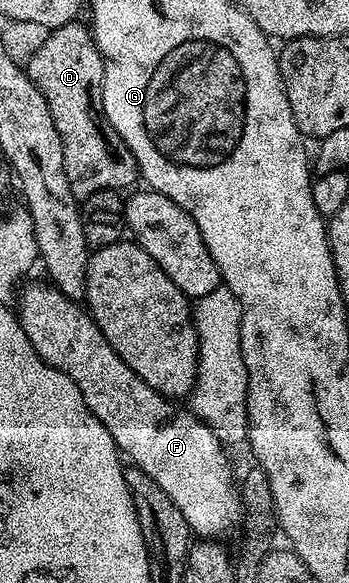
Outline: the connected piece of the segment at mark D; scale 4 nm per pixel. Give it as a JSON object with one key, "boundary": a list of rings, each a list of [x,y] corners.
{"boundary":[[[74,20],[63,27],[52,29],[48,39],[36,48],[32,58],[25,63],[25,72],[49,104],[49,112],[57,124],[63,145],[63,168],[69,176],[69,184],[76,199],[82,200],[98,190],[133,185],[139,178],[139,165],[133,152],[129,152],[125,140],[121,140],[109,120],[103,117],[103,57],[99,55],[90,29],[80,22]]]}

